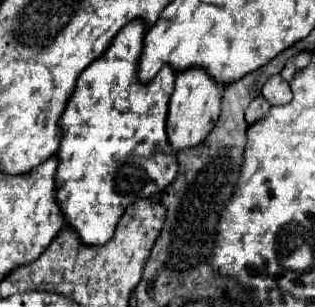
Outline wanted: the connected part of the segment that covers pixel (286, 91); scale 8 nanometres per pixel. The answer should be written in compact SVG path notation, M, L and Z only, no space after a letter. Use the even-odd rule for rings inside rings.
M274 74L272 78L268 78L268 82L262 86L262 96L274 106L274 104L286 104L292 98L292 90L290 84L286 80L282 80L278 74Z

